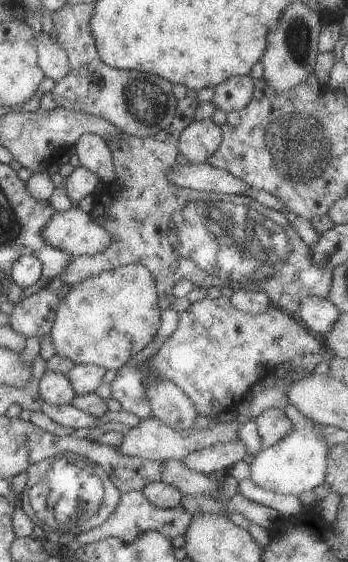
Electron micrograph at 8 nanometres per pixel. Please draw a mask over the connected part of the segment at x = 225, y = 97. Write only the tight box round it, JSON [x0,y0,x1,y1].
[212,75,254,112]

